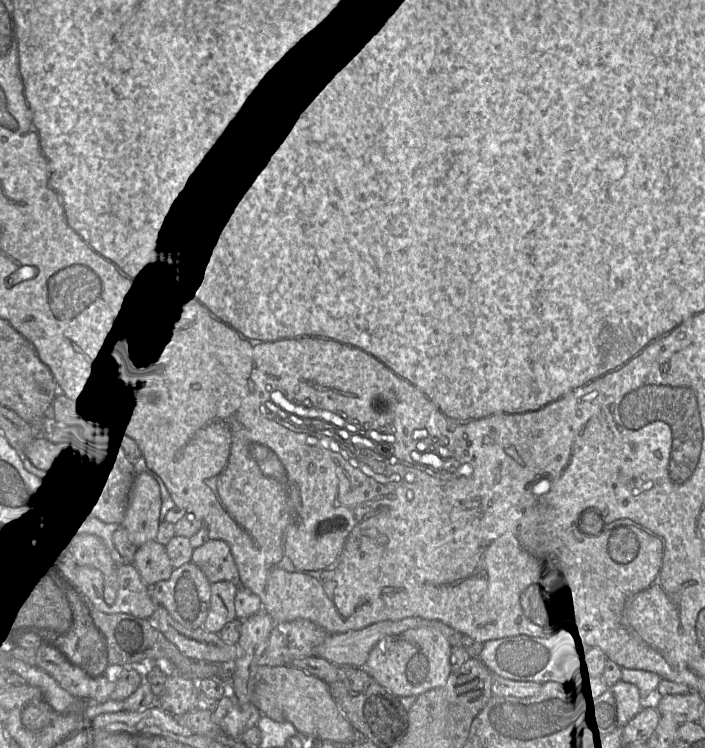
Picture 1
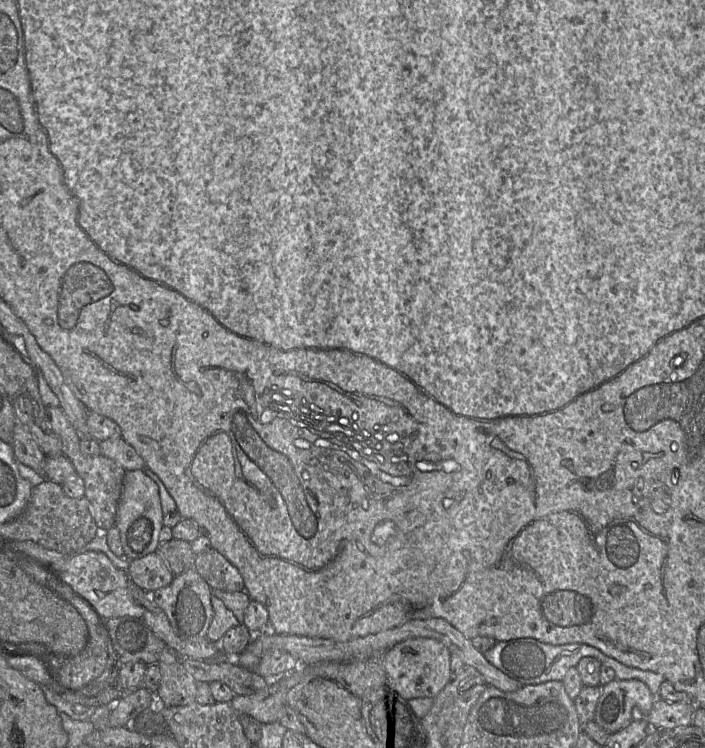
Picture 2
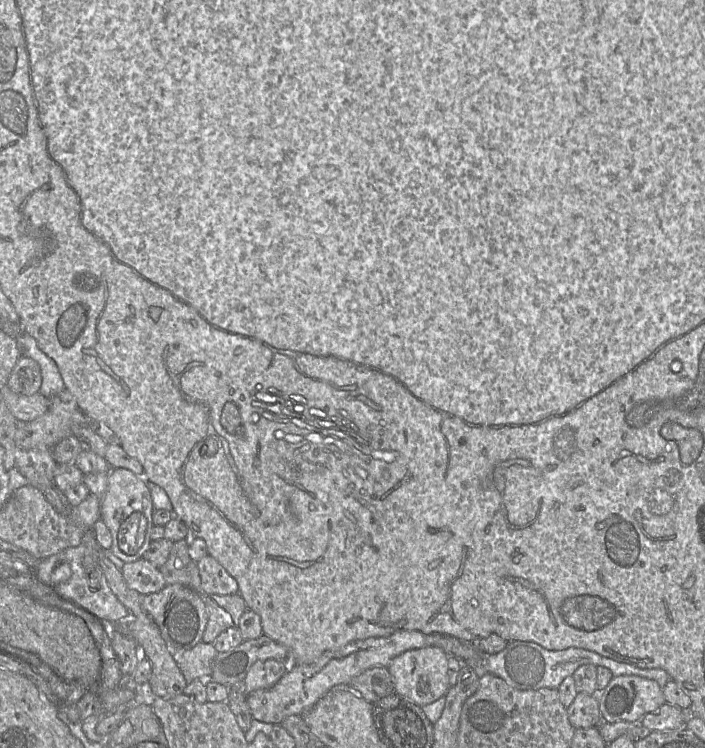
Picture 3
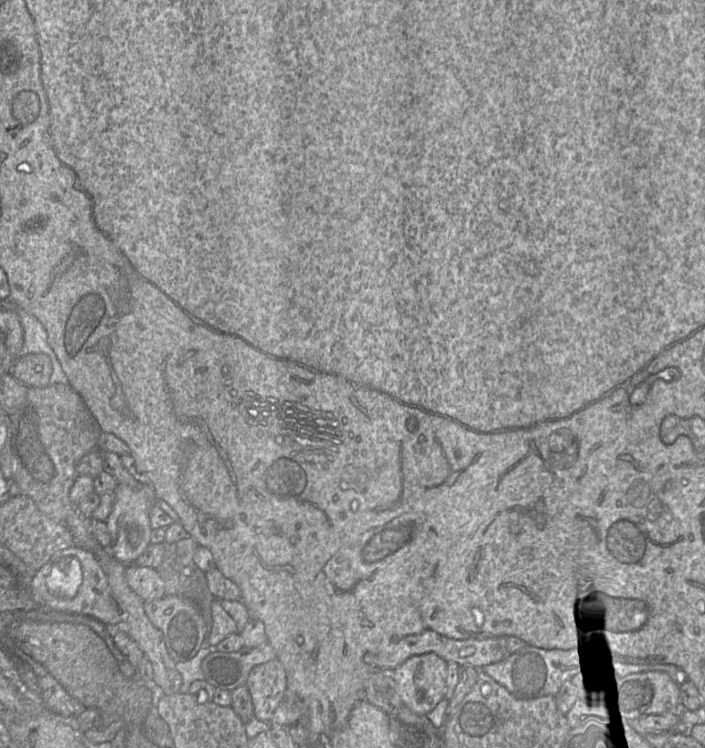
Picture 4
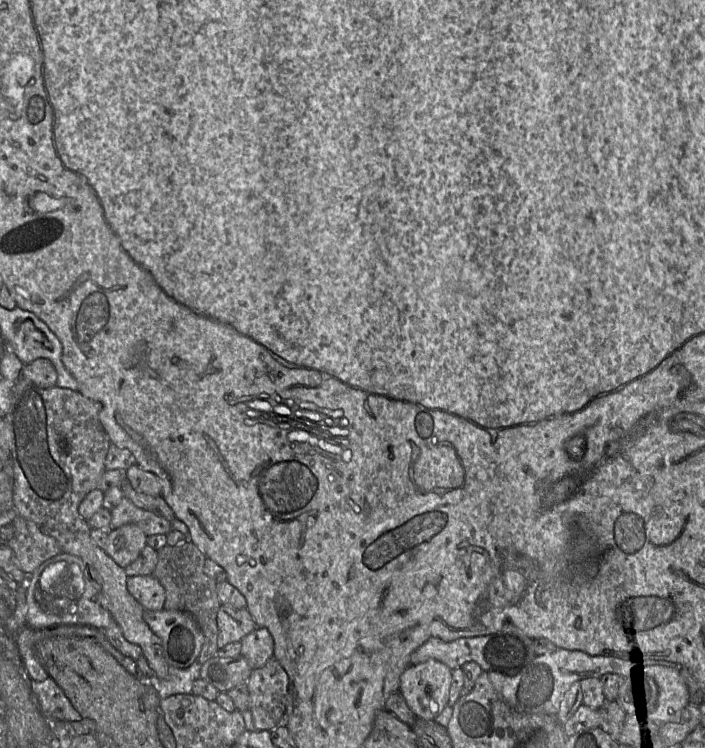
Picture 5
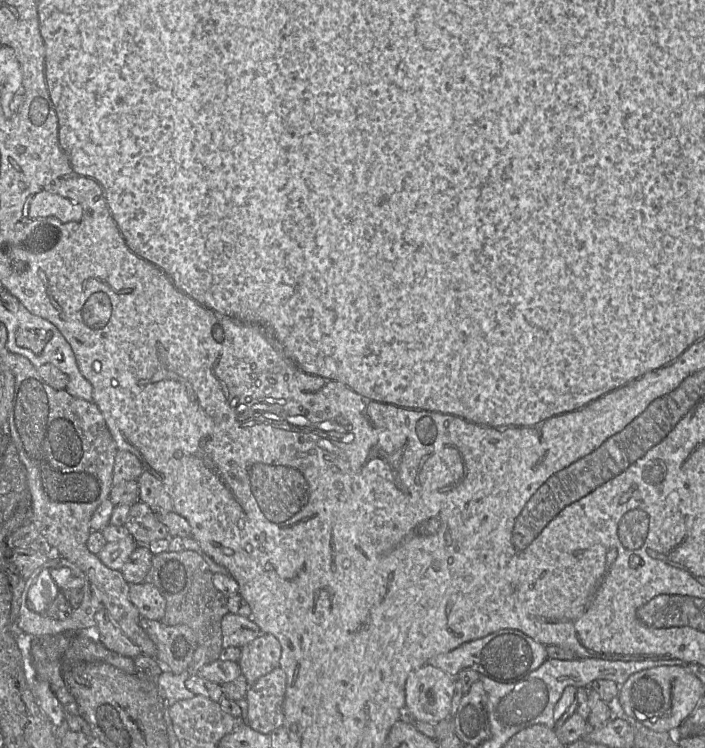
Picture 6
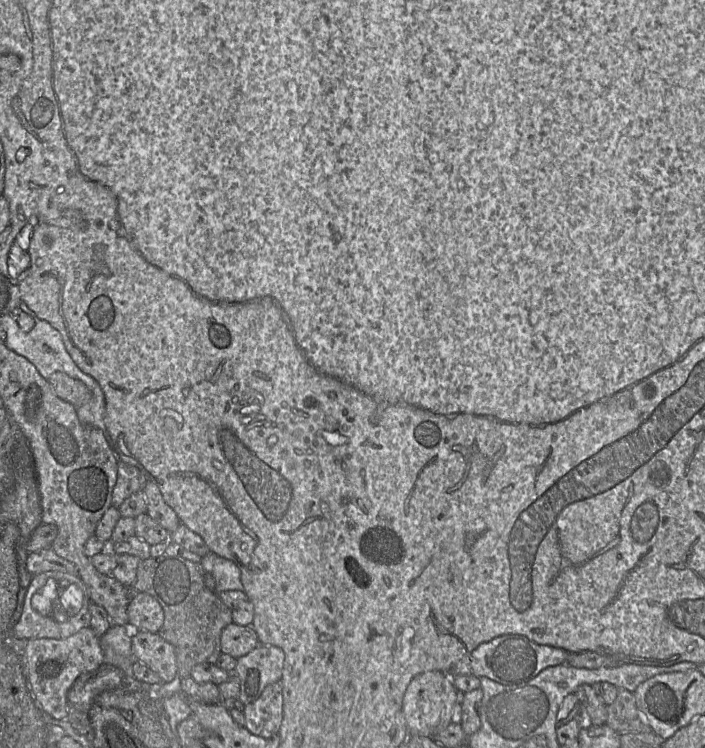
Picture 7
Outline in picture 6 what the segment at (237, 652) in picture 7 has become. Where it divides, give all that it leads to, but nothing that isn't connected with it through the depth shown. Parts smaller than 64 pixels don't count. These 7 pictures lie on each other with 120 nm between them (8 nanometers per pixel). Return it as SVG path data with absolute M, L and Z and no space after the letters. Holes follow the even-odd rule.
M228 612L221 620L222 647L239 647L253 641L260 634L260 628L250 618Z

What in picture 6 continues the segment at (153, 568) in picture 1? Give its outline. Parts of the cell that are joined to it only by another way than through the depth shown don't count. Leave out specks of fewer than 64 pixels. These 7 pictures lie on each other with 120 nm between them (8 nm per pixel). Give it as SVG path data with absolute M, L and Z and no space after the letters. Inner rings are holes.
M151 583L131 584L129 599L143 618L160 621L165 614L166 601Z

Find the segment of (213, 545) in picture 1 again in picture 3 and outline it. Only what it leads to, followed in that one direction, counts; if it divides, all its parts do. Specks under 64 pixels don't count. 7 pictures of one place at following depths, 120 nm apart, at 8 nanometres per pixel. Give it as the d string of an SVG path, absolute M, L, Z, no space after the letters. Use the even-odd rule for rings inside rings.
M207 554L197 562L202 590L205 594L231 595L240 593L238 580L214 557Z

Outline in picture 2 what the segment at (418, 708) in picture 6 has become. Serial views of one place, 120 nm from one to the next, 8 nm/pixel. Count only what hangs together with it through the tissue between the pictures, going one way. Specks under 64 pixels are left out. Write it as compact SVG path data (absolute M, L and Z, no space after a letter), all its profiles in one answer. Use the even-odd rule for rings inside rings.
M417 637L401 641L378 656L385 676L386 686L407 698L434 698L451 680L451 652L439 640Z

